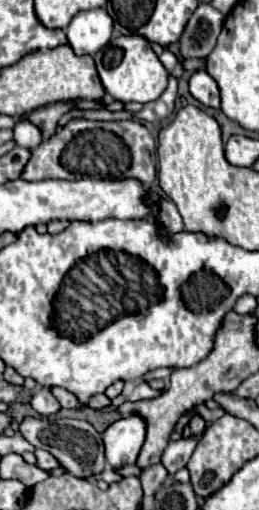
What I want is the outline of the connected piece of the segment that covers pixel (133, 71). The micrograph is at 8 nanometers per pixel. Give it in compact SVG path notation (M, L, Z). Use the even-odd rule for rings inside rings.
M121 35L117 39L111 39L109 45L105 45L95 55L95 65L105 93L109 93L113 99L121 103L149 103L159 99L161 93L167 89L169 73L153 53L149 41L141 35Z

